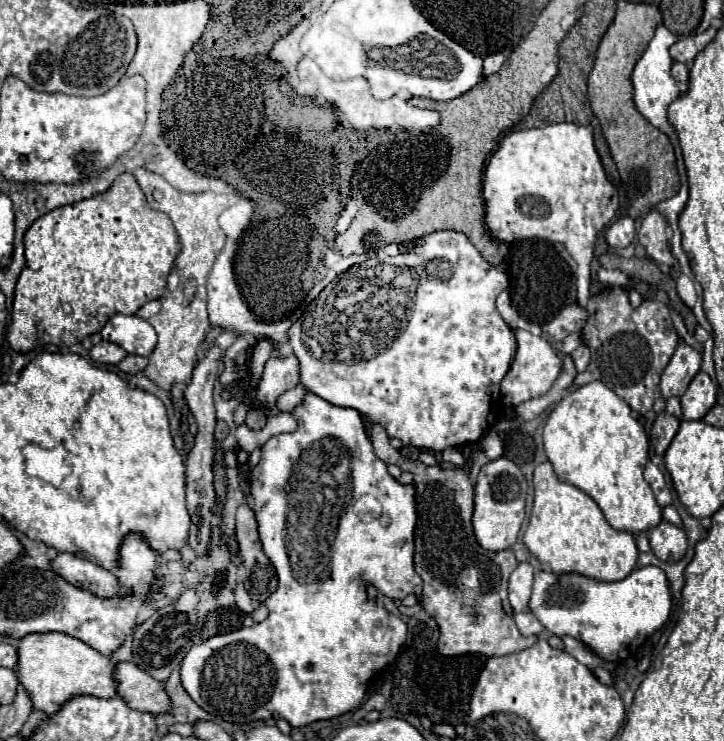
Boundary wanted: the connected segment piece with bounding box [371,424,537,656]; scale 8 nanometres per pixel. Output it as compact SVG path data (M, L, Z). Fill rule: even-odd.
M373 424L371 428L371 442L375 454L385 464L395 464L403 472L413 474L413 484L419 494L415 496L415 572L423 580L421 606L439 624L439 652L443 656L505 656L535 644L535 636L527 638L517 630L513 610L507 600L507 580L517 566L513 552L483 550L477 546L473 536L473 482L467 468L461 466L455 470L443 470L439 466L405 460L395 448L391 448L389 436L379 424Z

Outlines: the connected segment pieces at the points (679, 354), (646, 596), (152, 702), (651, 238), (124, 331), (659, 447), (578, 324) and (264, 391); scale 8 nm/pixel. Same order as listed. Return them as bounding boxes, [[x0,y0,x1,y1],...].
[[661,338,701,400],[529,566,671,662],[113,662,169,714],[637,212,673,268],[101,314,157,356],[649,412,679,456],[543,304,589,342],[257,356,299,404]]

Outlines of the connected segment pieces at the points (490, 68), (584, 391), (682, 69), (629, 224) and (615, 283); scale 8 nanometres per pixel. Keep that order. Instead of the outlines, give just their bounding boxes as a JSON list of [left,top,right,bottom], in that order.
[[483,52,505,76],[543,382,661,534],[671,62,689,84],[605,216,635,248],[597,267,627,288]]

